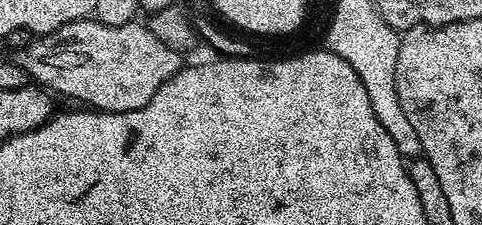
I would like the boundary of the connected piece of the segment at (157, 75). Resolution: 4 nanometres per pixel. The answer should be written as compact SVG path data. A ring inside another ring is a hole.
M93 19L73 21L51 33L35 36L27 49L17 54L16 64L26 72L31 82L51 94L59 93L62 97L71 97L83 106L100 113L123 113L136 111L144 107L160 91L160 87L168 79L172 79L183 68L183 54L172 51L172 47L164 47L156 35L145 24L105 25Z

